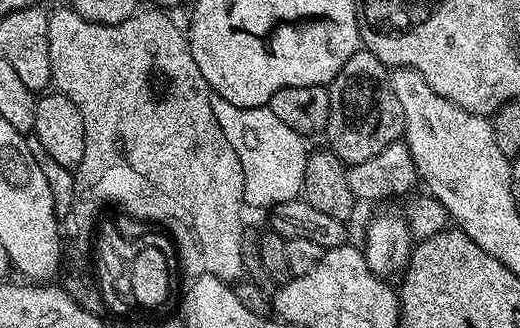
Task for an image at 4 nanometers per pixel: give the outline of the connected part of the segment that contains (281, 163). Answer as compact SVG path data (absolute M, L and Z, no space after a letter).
M213 97L214 120L218 120L218 128L222 128L222 136L230 140L230 148L238 152L238 160L242 164L242 176L244 177L244 201L250 207L265 206L271 208L283 202L295 202L301 197L304 189L304 173L310 153L309 147L304 147L305 139L294 128L282 124L278 116L267 106L258 108L238 108L230 104L230 100L222 100Z

